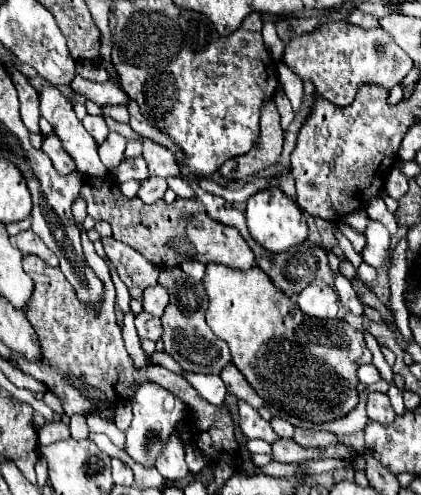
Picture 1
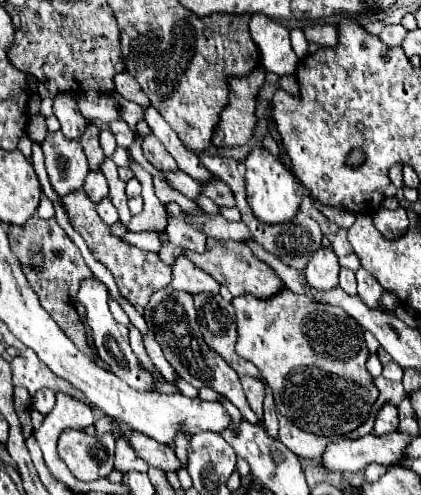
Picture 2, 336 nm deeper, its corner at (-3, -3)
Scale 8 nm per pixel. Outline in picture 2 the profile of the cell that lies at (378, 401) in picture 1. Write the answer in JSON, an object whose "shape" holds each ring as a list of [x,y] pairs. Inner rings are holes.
{"shape":[[[384,405],[376,417],[376,423],[374,423],[374,433],[376,435],[386,435],[386,433],[392,433],[398,429],[398,411],[394,405]]]}

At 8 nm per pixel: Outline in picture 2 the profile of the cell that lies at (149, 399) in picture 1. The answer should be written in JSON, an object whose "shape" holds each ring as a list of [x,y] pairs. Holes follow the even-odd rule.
{"shape":[[[130,325],[130,327],[128,327],[128,337],[130,337],[132,351],[138,355],[138,359],[142,361],[142,365],[146,365],[146,369],[150,369],[150,371],[154,371],[154,373],[156,373],[154,365],[150,365],[150,361],[148,361],[148,357],[146,357],[146,351],[142,349],[142,335],[140,335],[140,331],[138,331],[134,325]]]}

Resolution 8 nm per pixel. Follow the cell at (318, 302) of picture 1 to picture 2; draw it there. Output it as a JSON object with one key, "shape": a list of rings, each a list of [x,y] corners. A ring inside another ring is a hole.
{"shape":[[[320,247],[304,269],[304,277],[316,289],[332,289],[338,285],[338,271],[340,263],[336,253],[330,247]]]}

